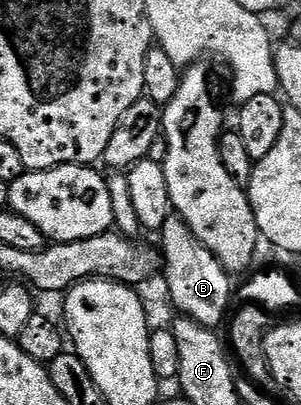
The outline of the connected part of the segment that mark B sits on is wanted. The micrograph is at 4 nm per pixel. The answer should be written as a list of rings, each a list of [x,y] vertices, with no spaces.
[[[172,215],[165,219],[161,236],[163,236],[161,277],[162,280],[167,280],[167,289],[171,292],[172,303],[179,308],[178,312],[182,316],[192,317],[193,320],[201,323],[207,329],[219,327],[223,321],[223,316],[225,316],[225,321],[232,308],[232,274],[216,259],[213,251],[209,251],[209,247],[205,247],[205,243],[201,243],[197,239],[197,235],[193,235],[191,228],[179,216]]]

